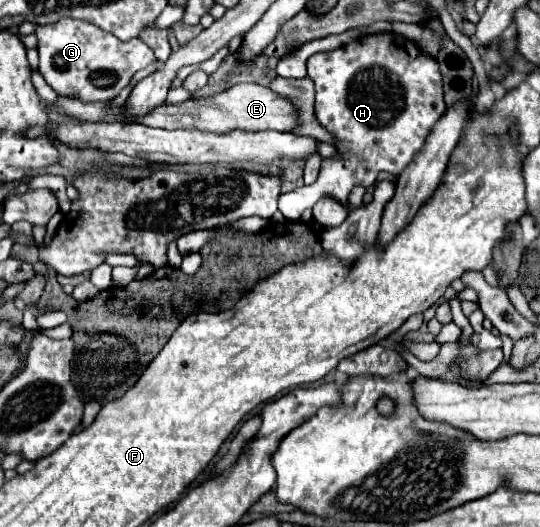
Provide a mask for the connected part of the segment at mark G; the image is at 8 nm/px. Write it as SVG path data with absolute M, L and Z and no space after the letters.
M60 18L54 24L36 26L40 64L38 70L46 82L64 96L74 96L84 102L112 100L130 82L130 78L148 64L155 63L157 70L164 67L154 52L140 40L118 40L114 34L100 30L92 22Z

